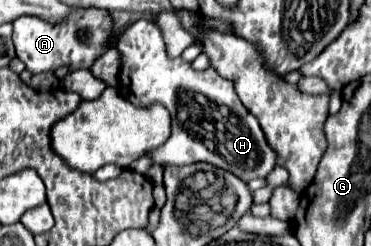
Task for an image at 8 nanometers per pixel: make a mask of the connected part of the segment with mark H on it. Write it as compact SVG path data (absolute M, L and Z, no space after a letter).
M137 20L125 30L125 40L117 48L123 56L121 86L123 98L137 108L163 104L171 114L171 138L147 156L155 164L197 164L209 162L229 170L243 182L265 178L275 166L275 152L265 142L257 118L241 104L233 84L221 78L213 68L193 70L181 58L167 58L161 30L151 20Z

